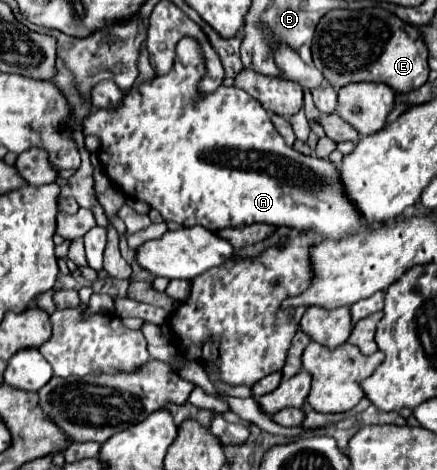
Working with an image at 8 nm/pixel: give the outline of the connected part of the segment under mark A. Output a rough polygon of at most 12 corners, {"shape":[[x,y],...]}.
{"shape":[[206,69],[93,109],[111,183],[181,227],[367,227],[335,165]]}

